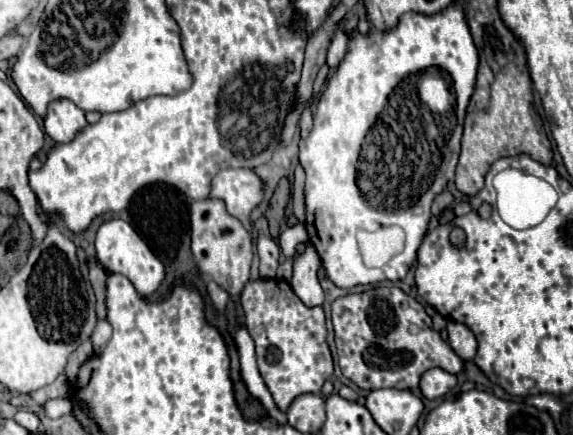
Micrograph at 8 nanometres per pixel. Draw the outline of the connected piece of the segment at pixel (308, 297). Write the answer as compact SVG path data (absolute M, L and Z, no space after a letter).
M305 246L301 254L293 256L293 278L291 288L307 306L323 304L323 288L317 278L317 270L321 268L319 254L313 246Z

